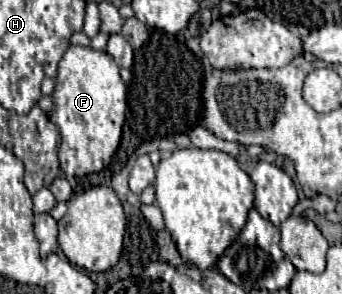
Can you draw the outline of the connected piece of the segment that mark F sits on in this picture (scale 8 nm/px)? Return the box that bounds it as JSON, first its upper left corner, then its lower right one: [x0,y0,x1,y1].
[51,46,127,176]

